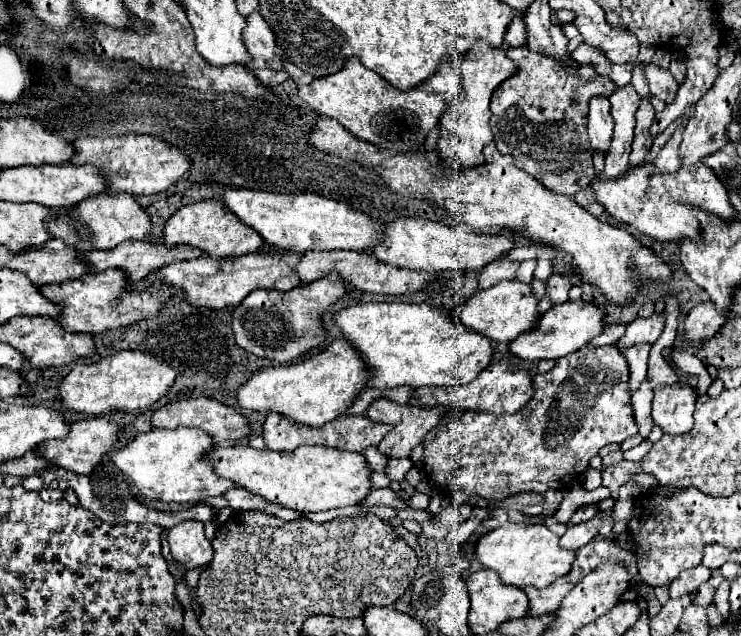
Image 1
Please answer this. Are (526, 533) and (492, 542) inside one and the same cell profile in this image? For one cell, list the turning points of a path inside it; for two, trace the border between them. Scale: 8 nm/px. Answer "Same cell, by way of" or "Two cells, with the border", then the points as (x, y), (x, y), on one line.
Same cell, by way of (492, 541)

